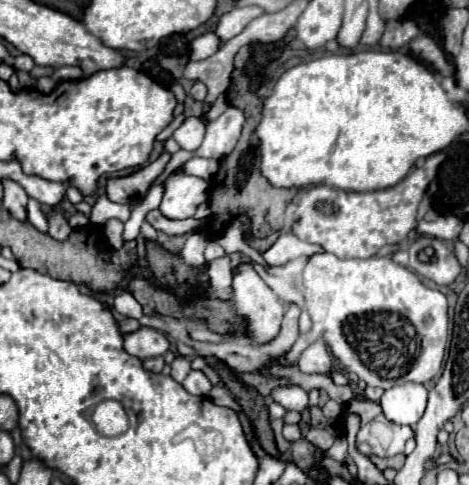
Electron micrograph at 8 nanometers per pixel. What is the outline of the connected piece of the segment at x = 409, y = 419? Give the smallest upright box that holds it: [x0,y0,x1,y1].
[381,383,427,425]

